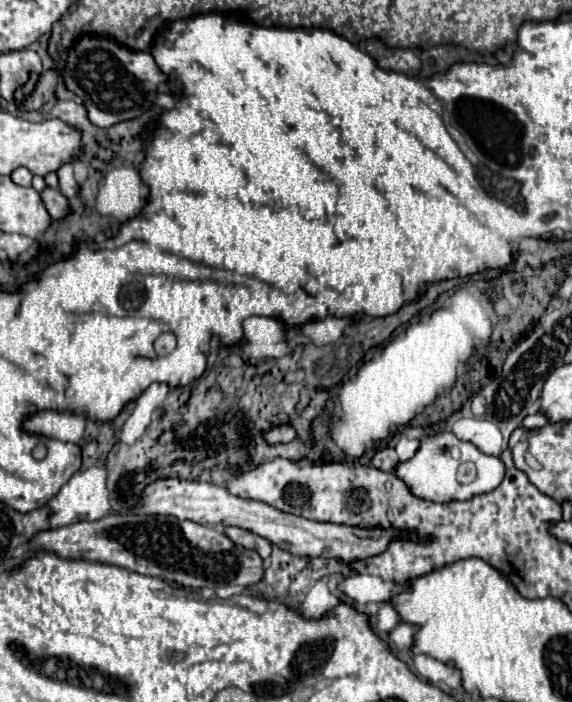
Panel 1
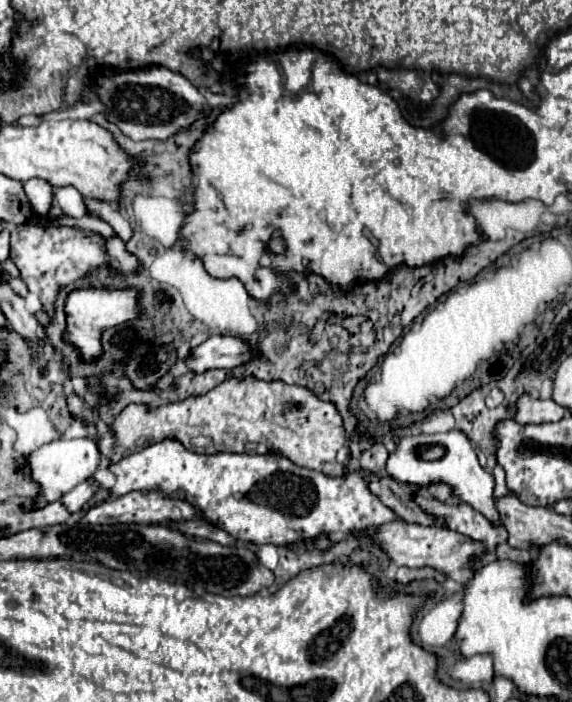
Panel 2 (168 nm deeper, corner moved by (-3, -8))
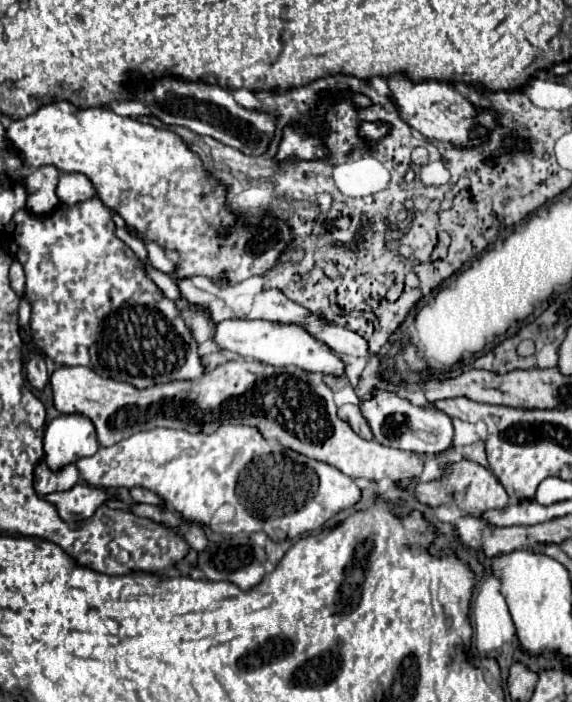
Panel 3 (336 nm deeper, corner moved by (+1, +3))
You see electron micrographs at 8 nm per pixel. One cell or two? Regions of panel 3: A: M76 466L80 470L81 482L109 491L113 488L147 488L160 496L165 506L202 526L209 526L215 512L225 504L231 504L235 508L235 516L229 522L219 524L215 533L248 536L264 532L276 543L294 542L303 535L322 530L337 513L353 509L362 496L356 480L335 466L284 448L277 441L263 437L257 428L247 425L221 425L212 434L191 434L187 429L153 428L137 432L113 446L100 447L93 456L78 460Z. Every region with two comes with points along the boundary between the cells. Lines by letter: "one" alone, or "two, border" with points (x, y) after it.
A: one

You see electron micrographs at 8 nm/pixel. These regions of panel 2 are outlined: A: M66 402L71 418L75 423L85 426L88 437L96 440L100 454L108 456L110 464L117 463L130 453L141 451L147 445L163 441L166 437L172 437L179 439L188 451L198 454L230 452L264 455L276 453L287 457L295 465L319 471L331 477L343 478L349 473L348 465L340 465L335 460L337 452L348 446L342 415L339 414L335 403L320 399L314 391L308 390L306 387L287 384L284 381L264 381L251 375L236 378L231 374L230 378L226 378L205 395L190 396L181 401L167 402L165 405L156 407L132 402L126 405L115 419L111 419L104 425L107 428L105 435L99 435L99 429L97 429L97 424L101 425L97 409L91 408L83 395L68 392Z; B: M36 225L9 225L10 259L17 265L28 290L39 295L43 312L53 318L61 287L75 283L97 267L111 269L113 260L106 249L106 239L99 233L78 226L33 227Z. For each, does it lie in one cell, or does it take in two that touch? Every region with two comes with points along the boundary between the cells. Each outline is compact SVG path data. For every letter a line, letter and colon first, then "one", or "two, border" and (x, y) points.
A: one
B: one

